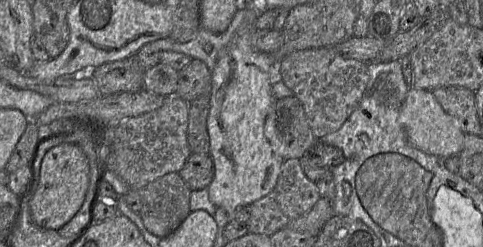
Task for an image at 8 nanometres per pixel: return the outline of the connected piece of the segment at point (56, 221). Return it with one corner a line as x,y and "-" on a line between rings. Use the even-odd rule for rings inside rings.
62,143
51,148
42,160
38,187
29,202
33,222
39,227
58,231
81,208
89,182
88,158
79,146

